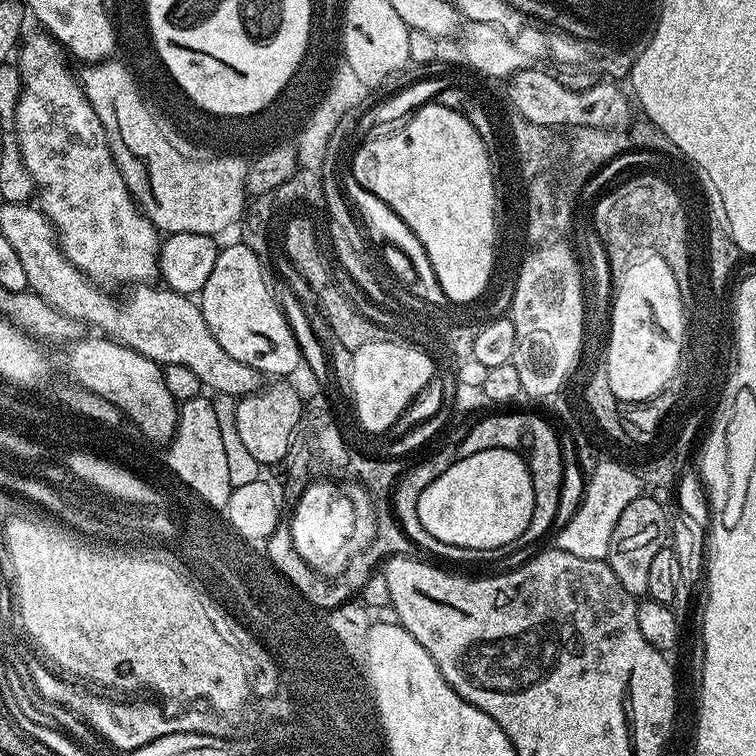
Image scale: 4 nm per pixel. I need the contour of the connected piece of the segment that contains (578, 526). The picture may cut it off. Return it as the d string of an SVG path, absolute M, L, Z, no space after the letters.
M601 459L597 469L587 477L588 499L582 498L576 513L555 533L555 547L566 550L566 554L575 554L587 560L607 560L610 550L610 534L614 534L614 526L622 510L634 502L642 494L640 476L631 472L624 464L616 460Z

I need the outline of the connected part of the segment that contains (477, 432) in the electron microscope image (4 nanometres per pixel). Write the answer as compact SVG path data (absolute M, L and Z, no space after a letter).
M500 410L497 416L488 416L484 414L479 417L480 421L473 423L465 436L458 440L456 445L457 457L469 456L470 454L478 454L482 450L486 450L484 446L484 436L500 436L500 440L496 440L496 444L515 444L517 448L521 445L528 444L528 452L526 451L526 463L528 472L532 476L532 485L534 486L534 514L530 518L530 526L526 526L526 530L522 530L522 534L517 538L515 547L517 549L531 549L532 544L536 544L548 531L553 531L555 515L558 514L559 488L563 486L564 464L562 450L556 452L556 445L560 443L557 429L554 427L548 432L553 425L550 423L546 428L544 425L548 422L543 415L527 416L524 412L504 412L508 410Z

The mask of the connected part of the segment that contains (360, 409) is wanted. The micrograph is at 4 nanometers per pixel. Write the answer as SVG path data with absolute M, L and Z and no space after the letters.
M393 338L386 342L370 342L366 346L353 351L353 369L346 377L346 384L352 387L352 404L356 407L356 416L360 419L360 424L368 432L385 432L387 433L392 427L392 423L410 406L410 402L430 382L434 375L432 369L433 357L422 350L414 350L411 342L401 342Z

